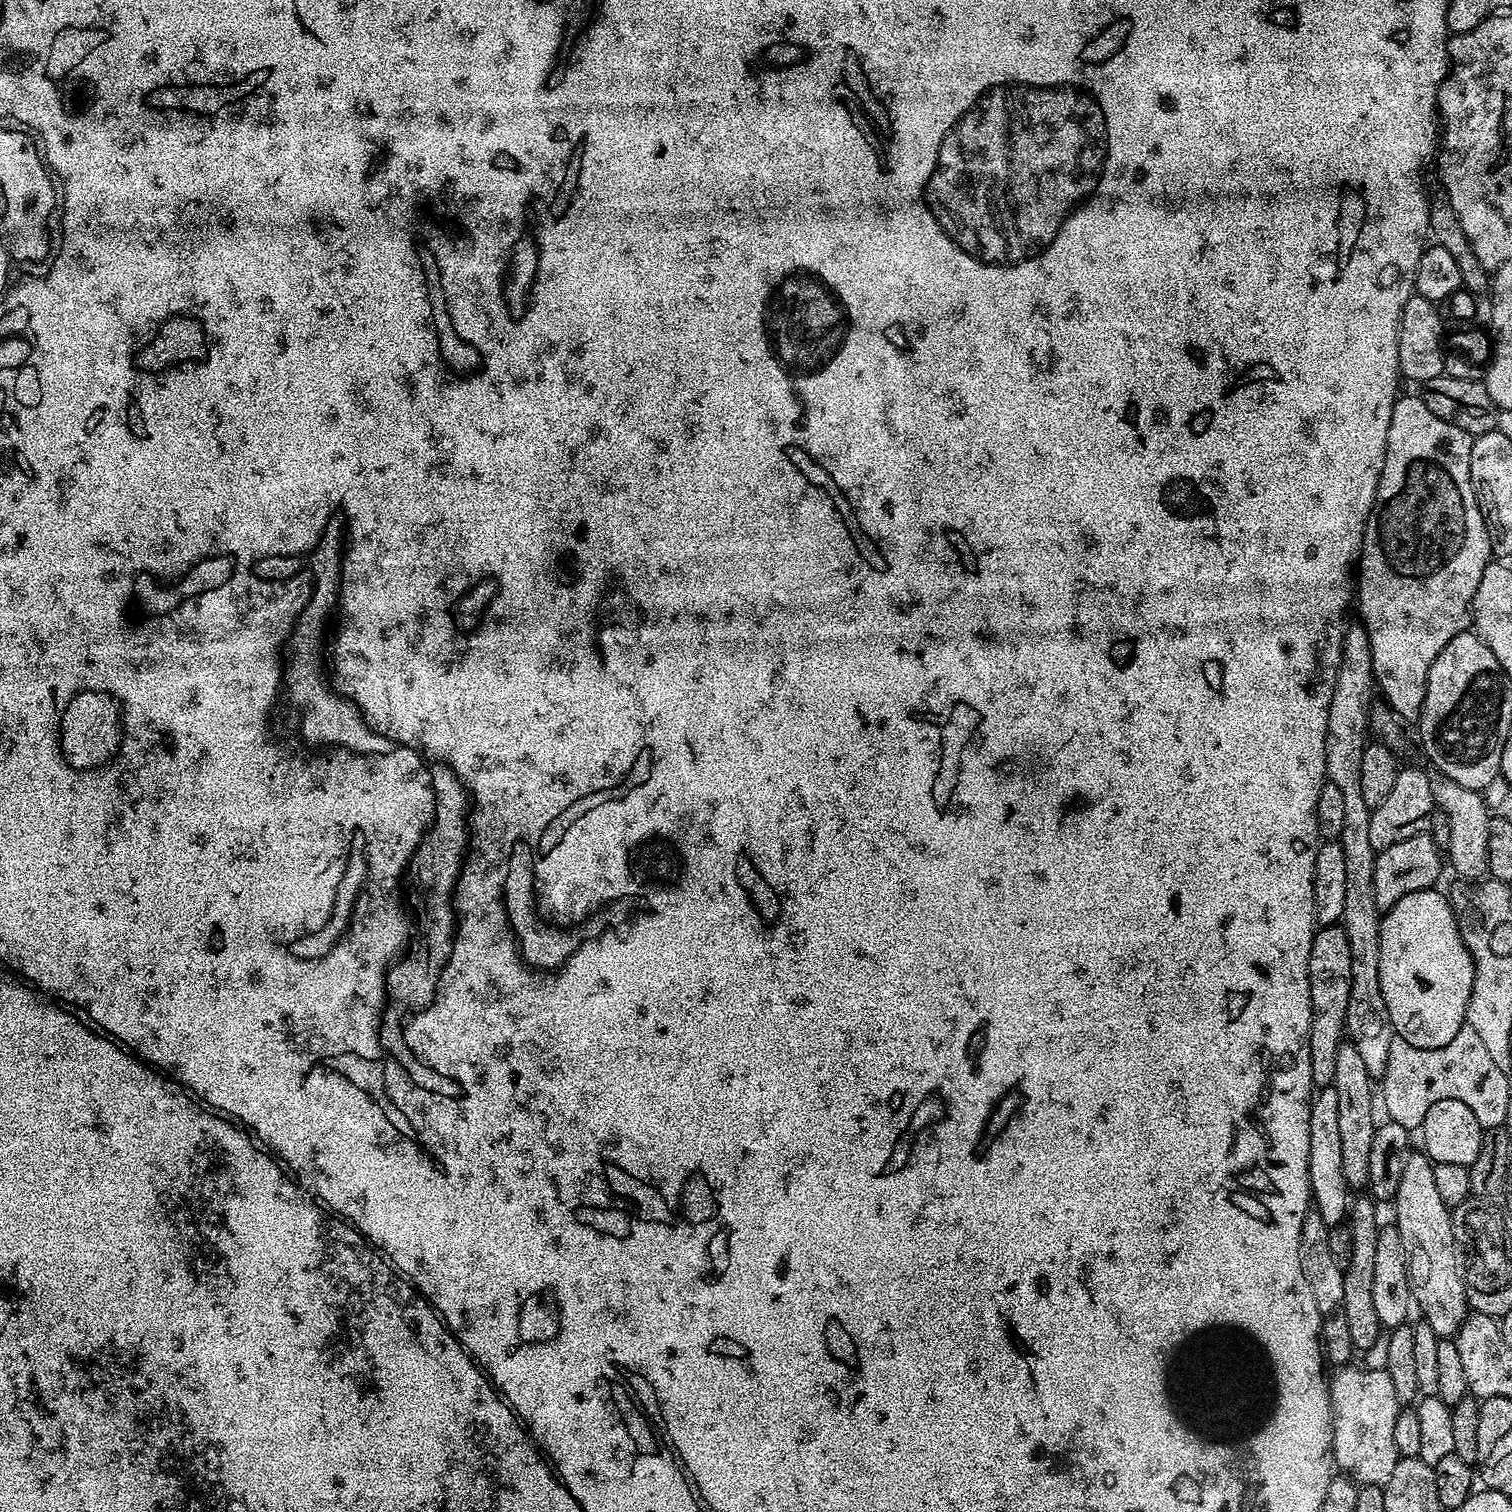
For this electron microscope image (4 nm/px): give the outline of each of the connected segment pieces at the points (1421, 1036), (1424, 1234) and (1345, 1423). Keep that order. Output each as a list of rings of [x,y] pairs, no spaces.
[[[1427,888],[1406,898],[1398,898],[1392,908],[1383,913],[1380,922],[1380,985],[1386,1010],[1390,1014],[1392,1031],[1410,1046],[1441,1048],[1458,1034],[1466,1022],[1470,990],[1476,981],[1476,967],[1472,955],[1460,937],[1456,925],[1458,912],[1452,901],[1436,888]]]
[[[1413,1151],[1406,1158],[1406,1166],[1402,1168],[1402,1182],[1398,1182],[1398,1190],[1394,1207],[1396,1207],[1396,1220],[1394,1227],[1398,1234],[1402,1234],[1402,1250],[1406,1250],[1406,1270],[1410,1278],[1410,1290],[1415,1307],[1420,1307],[1423,1323],[1434,1330],[1434,1334],[1441,1338],[1455,1337],[1463,1327],[1469,1314],[1468,1299],[1464,1274],[1460,1266],[1460,1258],[1456,1251],[1454,1234],[1452,1233],[1452,1214],[1450,1209],[1442,1202],[1438,1189],[1434,1183],[1433,1163],[1423,1151]]]
[[[1344,1366],[1336,1372],[1336,1377],[1331,1377],[1328,1396],[1332,1400],[1332,1458],[1335,1467],[1341,1473],[1347,1474],[1351,1479],[1355,1480],[1357,1485],[1378,1484],[1383,1486],[1386,1482],[1390,1482],[1390,1474],[1394,1474],[1394,1466],[1397,1462],[1396,1447],[1394,1446],[1394,1418],[1398,1418],[1398,1414],[1402,1410],[1402,1405],[1398,1402],[1398,1398],[1394,1394],[1394,1382],[1390,1382],[1390,1374],[1384,1371],[1383,1367],[1376,1368],[1352,1368],[1353,1366]]]

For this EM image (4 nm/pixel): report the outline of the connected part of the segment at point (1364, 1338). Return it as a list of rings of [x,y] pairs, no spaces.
[[[1363,1194],[1351,1201],[1346,1217],[1346,1226],[1352,1235],[1352,1253],[1348,1263],[1343,1265],[1342,1313],[1346,1318],[1347,1329],[1356,1350],[1372,1348],[1381,1343],[1382,1326],[1378,1322],[1378,1313],[1374,1311],[1374,1253],[1378,1247],[1378,1234],[1381,1225],[1376,1224],[1377,1201],[1371,1195]]]

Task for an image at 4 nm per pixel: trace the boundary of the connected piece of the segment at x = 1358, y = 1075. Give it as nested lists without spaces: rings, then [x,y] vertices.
[[[1345,1042],[1338,1046],[1334,1061],[1334,1078],[1330,1087],[1338,1094],[1338,1134],[1342,1137],[1342,1174],[1349,1186],[1367,1185],[1370,1174],[1370,1142],[1378,1117],[1372,1113],[1374,1077],[1366,1070],[1366,1062],[1358,1054],[1358,1046]]]

